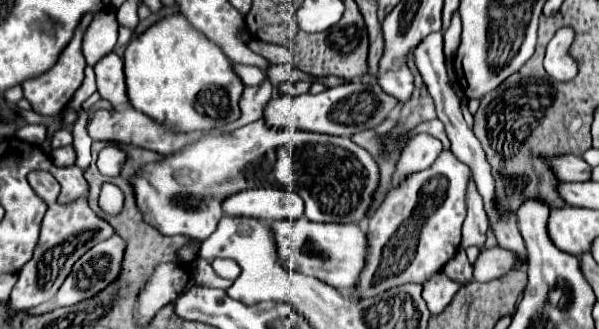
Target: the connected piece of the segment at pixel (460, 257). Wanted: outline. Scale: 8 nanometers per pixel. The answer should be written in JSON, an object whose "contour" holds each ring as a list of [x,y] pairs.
{"contour":[[[462,247],[456,251],[456,255],[450,259],[450,263],[444,265],[442,271],[444,271],[448,277],[452,277],[454,281],[460,281],[460,283],[472,281],[472,265],[468,263],[466,251],[464,251]]]}

